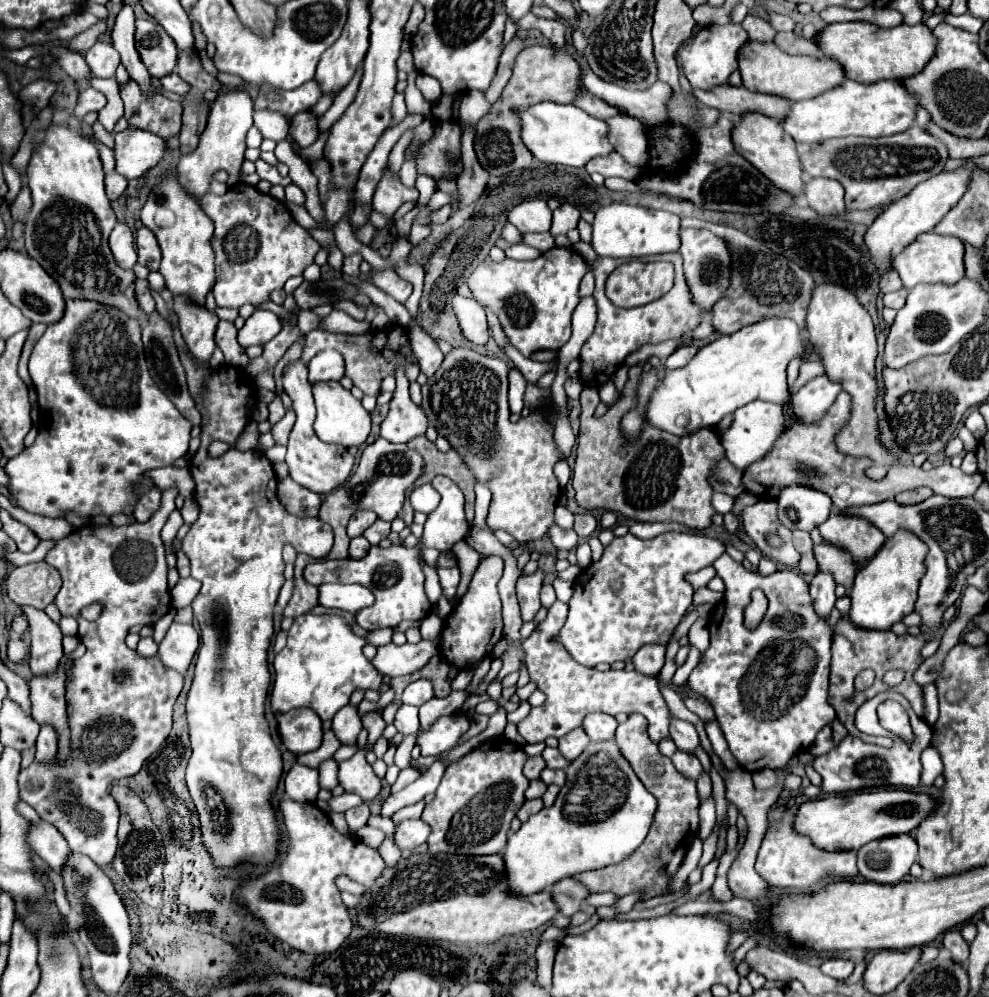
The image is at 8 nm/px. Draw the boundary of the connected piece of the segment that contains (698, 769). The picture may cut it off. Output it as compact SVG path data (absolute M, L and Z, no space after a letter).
M676 752L674 756L672 756L672 762L674 762L674 766L676 766L676 770L680 772L680 774L684 774L686 778L690 778L690 780L698 780L700 778L700 774L702 774L702 764L700 764L700 760L696 758L696 756L690 756L690 754L686 754L686 752Z

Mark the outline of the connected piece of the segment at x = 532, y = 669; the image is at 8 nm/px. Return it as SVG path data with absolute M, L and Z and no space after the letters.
M556 600L544 622L536 626L530 638L524 640L524 662L530 674L530 680L538 684L538 690L546 694L546 702L538 708L532 708L530 714L518 722L518 734L528 742L544 742L548 736L562 738L572 728L578 728L586 714L590 712L604 712L604 714L618 714L618 712L638 712L646 716L652 730L652 740L662 742L664 738L670 738L670 712L668 706L660 694L658 680L644 676L640 672L628 672L628 670L606 670L598 672L594 668L576 664L572 660L570 652L556 640L560 628L564 626L564 620L568 616L568 604Z

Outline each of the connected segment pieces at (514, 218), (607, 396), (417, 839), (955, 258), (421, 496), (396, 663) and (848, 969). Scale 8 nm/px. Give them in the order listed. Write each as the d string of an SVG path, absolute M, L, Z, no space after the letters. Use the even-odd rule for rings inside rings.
M530 198L508 212L508 222L512 222L520 232L548 232L552 212L546 200Z
M610 380L608 384L604 384L598 392L600 392L600 400L602 400L606 406L614 406L614 404L620 400L620 392L616 390L616 386L614 386L612 380Z
M404 820L394 832L394 844L400 850L414 850L430 836L430 826L424 820Z
M934 232L920 234L904 252L892 256L892 268L900 274L904 288L914 288L922 282L954 284L964 276L964 244L952 236L940 236Z
M422 484L422 486L418 486L418 488L412 490L410 502L412 502L414 510L430 514L440 504L440 494L430 484Z
M420 640L418 644L380 646L378 654L370 662L382 676L396 678L396 676L416 672L436 654L438 654L438 640L434 640L434 642Z
M832 958L832 960L826 960L820 966L820 970L826 976L832 976L834 980L846 980L854 970L854 962L852 960L844 960L844 958Z

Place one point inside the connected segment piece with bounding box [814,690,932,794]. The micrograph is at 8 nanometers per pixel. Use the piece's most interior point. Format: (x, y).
(852, 765)

